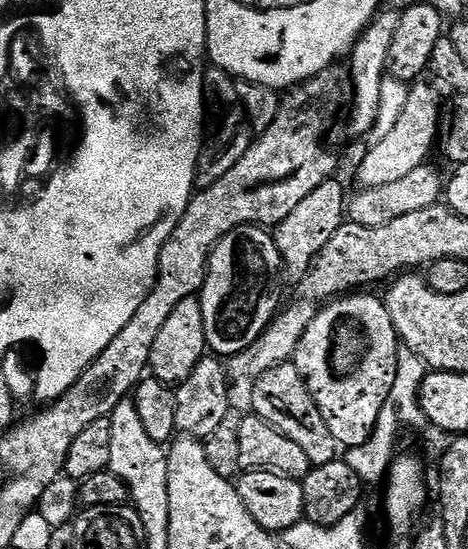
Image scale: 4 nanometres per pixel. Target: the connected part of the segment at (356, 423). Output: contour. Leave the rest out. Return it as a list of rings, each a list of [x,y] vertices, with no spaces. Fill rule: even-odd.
[[[355,292],[328,301],[324,305],[327,307],[324,310],[322,307],[309,328],[305,328],[305,336],[301,336],[293,355],[294,364],[301,372],[321,416],[329,424],[329,432],[333,432],[336,442],[343,448],[365,444],[373,436],[378,416],[397,375],[398,350],[401,345],[399,334],[390,319],[384,299],[379,296],[374,298],[369,293]]]

